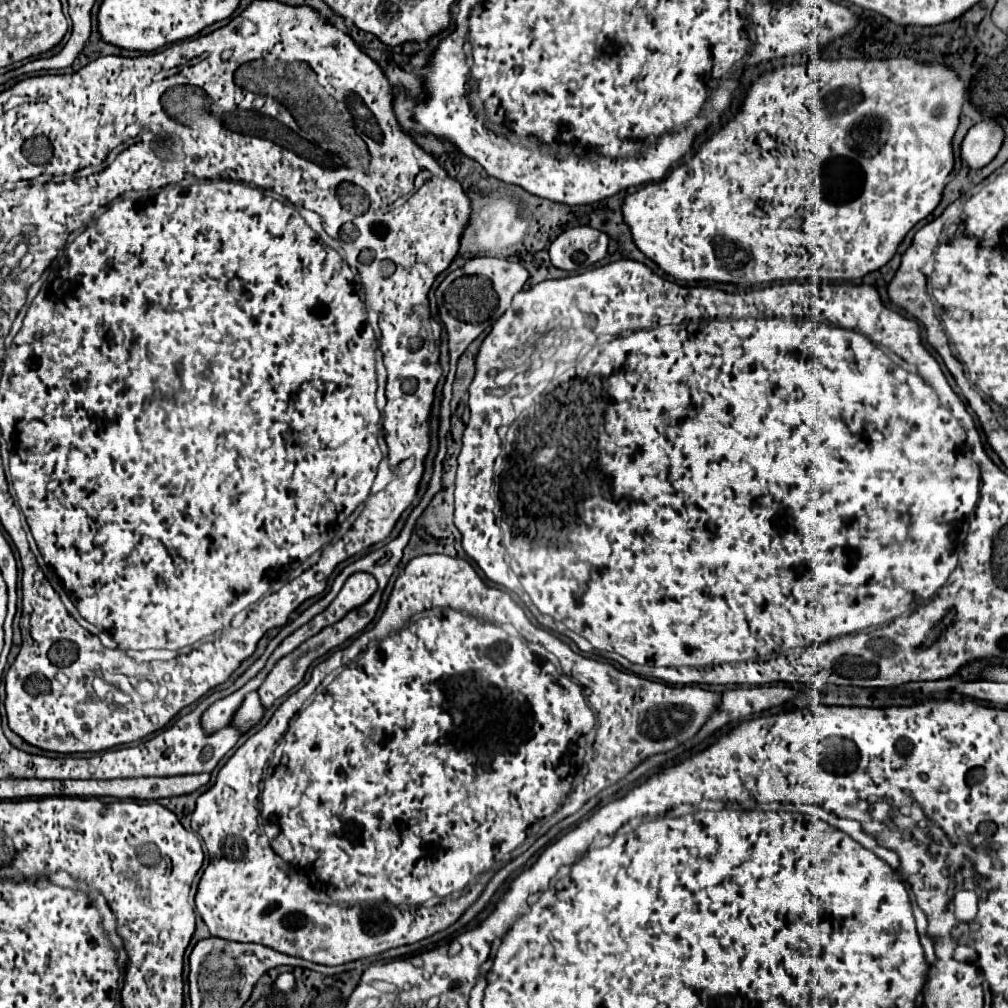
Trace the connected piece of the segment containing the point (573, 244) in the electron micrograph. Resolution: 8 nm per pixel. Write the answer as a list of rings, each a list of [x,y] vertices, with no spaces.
[[[586,225],[574,227],[558,235],[548,251],[554,267],[564,271],[584,271],[606,257],[608,235]]]

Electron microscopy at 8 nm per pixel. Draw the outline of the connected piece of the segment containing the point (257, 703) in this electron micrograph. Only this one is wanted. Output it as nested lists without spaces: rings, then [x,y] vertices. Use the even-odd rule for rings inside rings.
[[[254,691],[254,693],[248,693],[248,695],[244,697],[242,705],[236,709],[236,713],[234,713],[230,725],[236,727],[240,733],[248,733],[252,727],[256,727],[256,725],[262,721],[264,711],[266,711],[266,709],[264,709],[264,705],[262,705],[258,693],[256,693],[256,691]]]

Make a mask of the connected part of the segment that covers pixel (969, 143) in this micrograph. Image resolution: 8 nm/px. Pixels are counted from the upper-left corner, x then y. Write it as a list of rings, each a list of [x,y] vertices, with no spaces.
[[[988,119],[976,123],[962,141],[962,161],[970,169],[982,169],[988,165],[1002,147],[1002,127]]]

